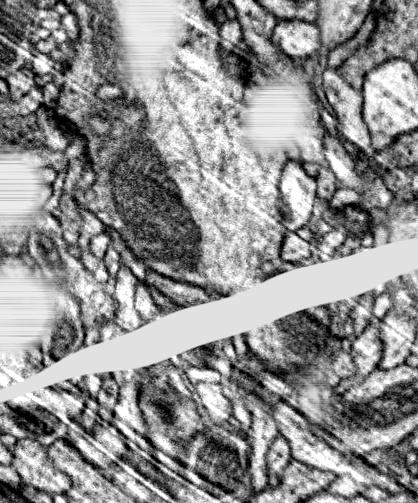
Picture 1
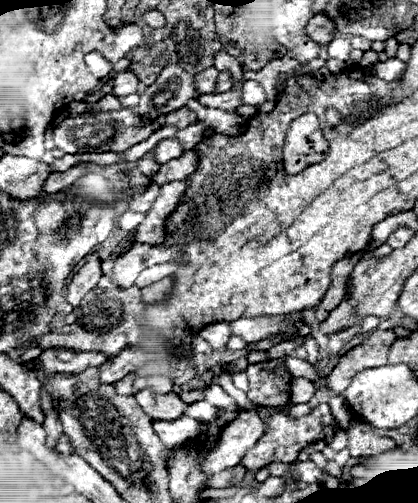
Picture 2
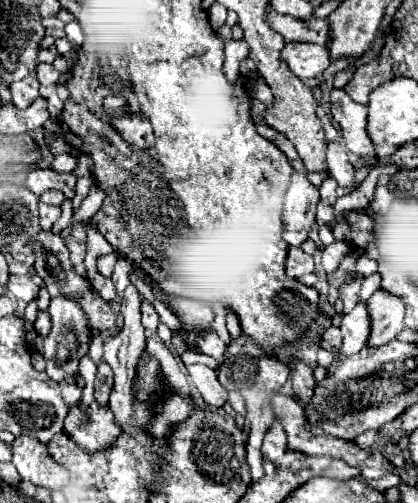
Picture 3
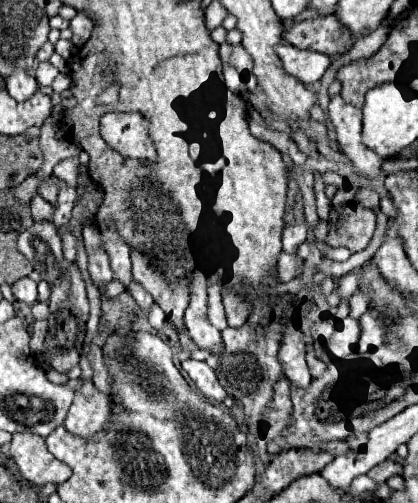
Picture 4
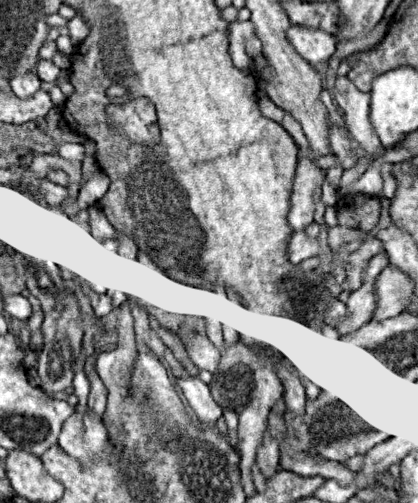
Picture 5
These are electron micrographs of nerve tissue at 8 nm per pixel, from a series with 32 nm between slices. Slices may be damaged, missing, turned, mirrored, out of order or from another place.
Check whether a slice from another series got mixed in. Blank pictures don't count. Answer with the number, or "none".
none

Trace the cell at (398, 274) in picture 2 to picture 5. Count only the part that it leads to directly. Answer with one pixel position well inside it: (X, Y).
(296, 85)

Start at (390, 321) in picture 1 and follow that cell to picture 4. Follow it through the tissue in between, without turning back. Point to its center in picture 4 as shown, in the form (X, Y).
(371, 335)

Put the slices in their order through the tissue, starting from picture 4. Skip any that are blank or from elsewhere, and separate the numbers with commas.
4, 2, 5, 3, 1

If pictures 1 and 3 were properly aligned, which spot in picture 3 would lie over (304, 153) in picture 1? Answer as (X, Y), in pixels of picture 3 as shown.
(308, 164)

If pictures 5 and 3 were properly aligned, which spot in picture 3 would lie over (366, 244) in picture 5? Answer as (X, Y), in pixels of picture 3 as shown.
(358, 265)

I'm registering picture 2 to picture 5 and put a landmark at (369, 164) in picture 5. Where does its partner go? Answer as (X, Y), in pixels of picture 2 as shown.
(321, 382)

